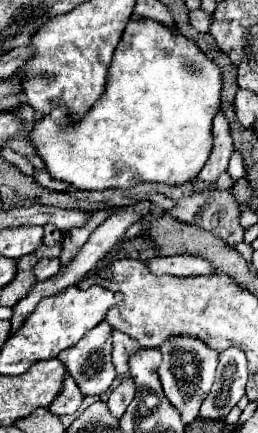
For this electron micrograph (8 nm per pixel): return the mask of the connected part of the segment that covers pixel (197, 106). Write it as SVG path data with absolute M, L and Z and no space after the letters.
M140 18L140 20L130 20L126 24L126 30L122 34L122 40L114 52L110 70L108 70L108 88L104 92L104 96L94 104L94 108L80 120L80 122L70 122L68 114L64 108L54 108L54 112L50 112L48 116L44 116L42 120L36 120L34 130L30 132L32 144L38 150L38 156L46 162L46 168L50 172L52 178L56 180L64 180L68 184L72 184L76 190L106 190L106 188L130 188L138 182L162 182L168 186L182 186L186 182L192 182L198 172L202 170L202 166L206 164L210 150L212 150L212 120L220 110L220 90L222 90L222 76L220 76L220 68L218 64L214 64L196 44L192 44L186 36L182 36L176 30L166 28L164 24L150 20L150 18Z

